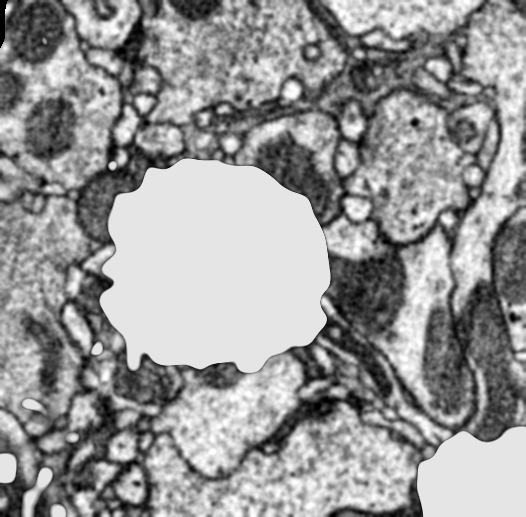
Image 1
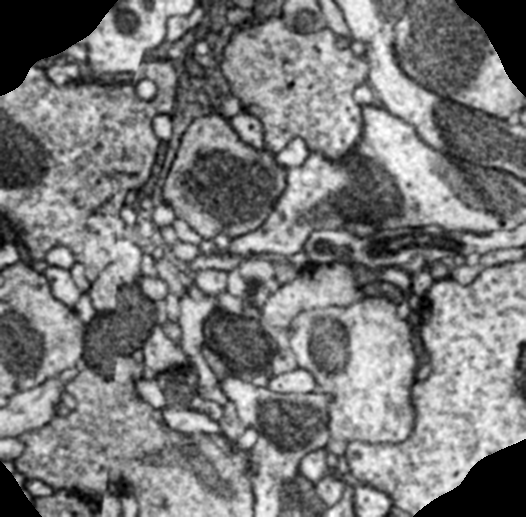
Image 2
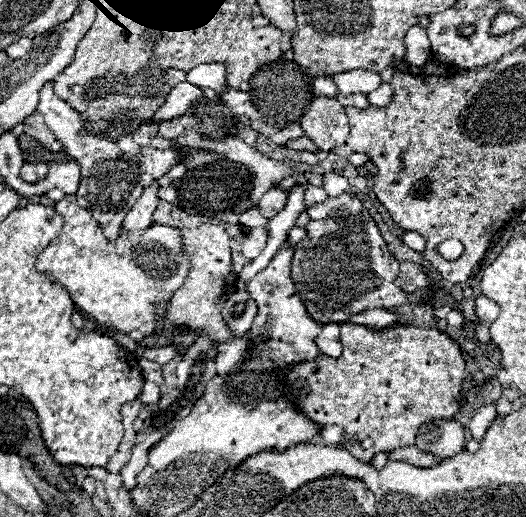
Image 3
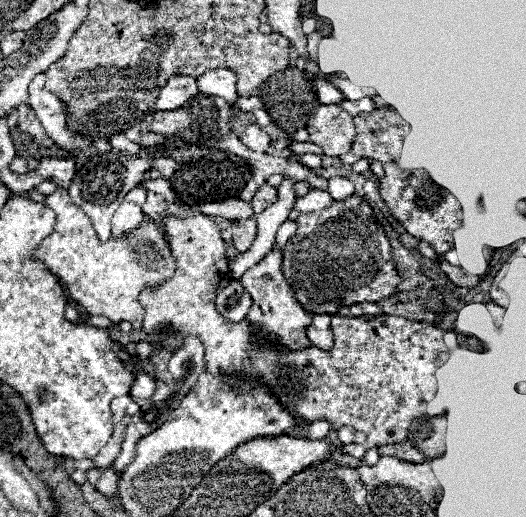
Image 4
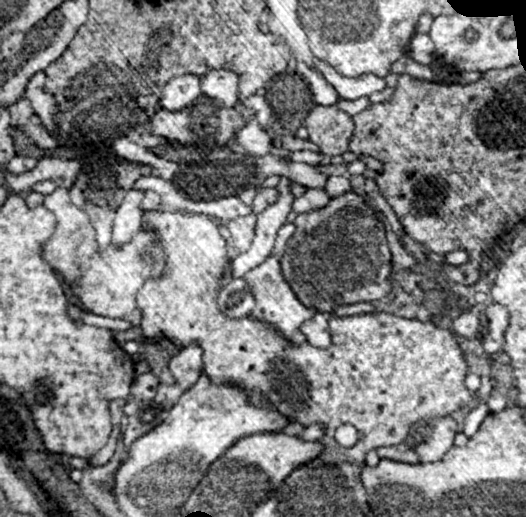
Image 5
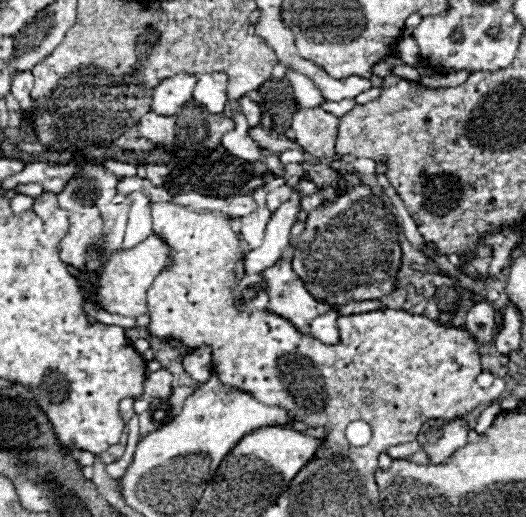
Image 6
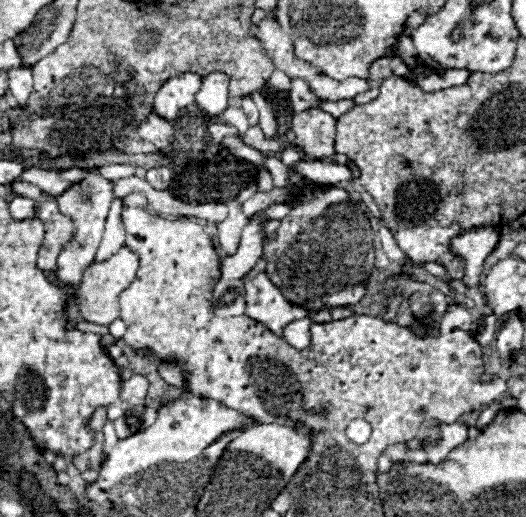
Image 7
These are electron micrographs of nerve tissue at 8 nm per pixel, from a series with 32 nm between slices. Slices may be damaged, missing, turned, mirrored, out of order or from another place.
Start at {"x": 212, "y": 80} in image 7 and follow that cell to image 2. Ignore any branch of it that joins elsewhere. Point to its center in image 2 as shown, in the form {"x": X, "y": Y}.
{"x": 151, "y": 392}

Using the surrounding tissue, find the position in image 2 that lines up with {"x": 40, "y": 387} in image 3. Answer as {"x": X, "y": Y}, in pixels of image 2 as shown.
{"x": 499, "y": 362}

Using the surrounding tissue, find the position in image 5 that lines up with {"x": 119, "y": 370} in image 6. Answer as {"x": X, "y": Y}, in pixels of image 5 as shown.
{"x": 107, "y": 373}

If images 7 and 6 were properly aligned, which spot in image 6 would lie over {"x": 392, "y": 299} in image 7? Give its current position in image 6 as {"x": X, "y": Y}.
{"x": 416, "y": 291}

